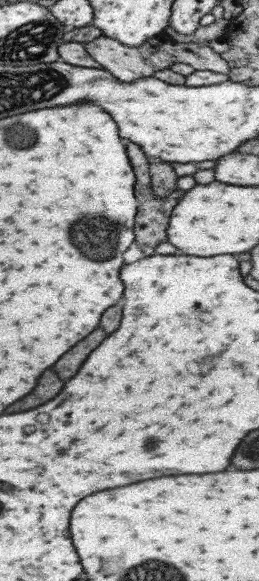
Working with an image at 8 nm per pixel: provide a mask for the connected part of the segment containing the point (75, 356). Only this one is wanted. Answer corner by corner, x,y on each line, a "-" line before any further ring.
96,328
92,334
82,338
82,342
72,346
72,350
68,350
62,358
58,358
58,362
52,366
54,372
58,374
58,378
68,380
70,376
74,376
74,372
80,368
80,364
88,356
88,352
94,350
102,342
102,338
104,338
104,332
100,328

